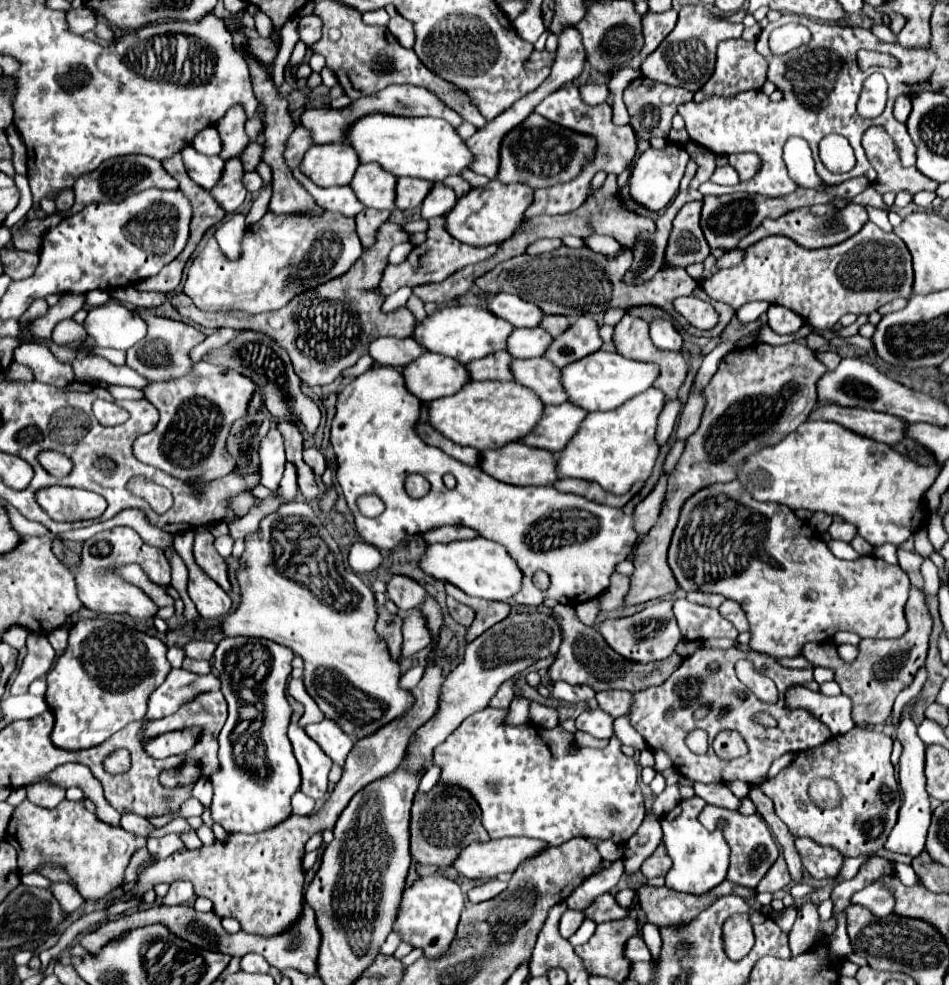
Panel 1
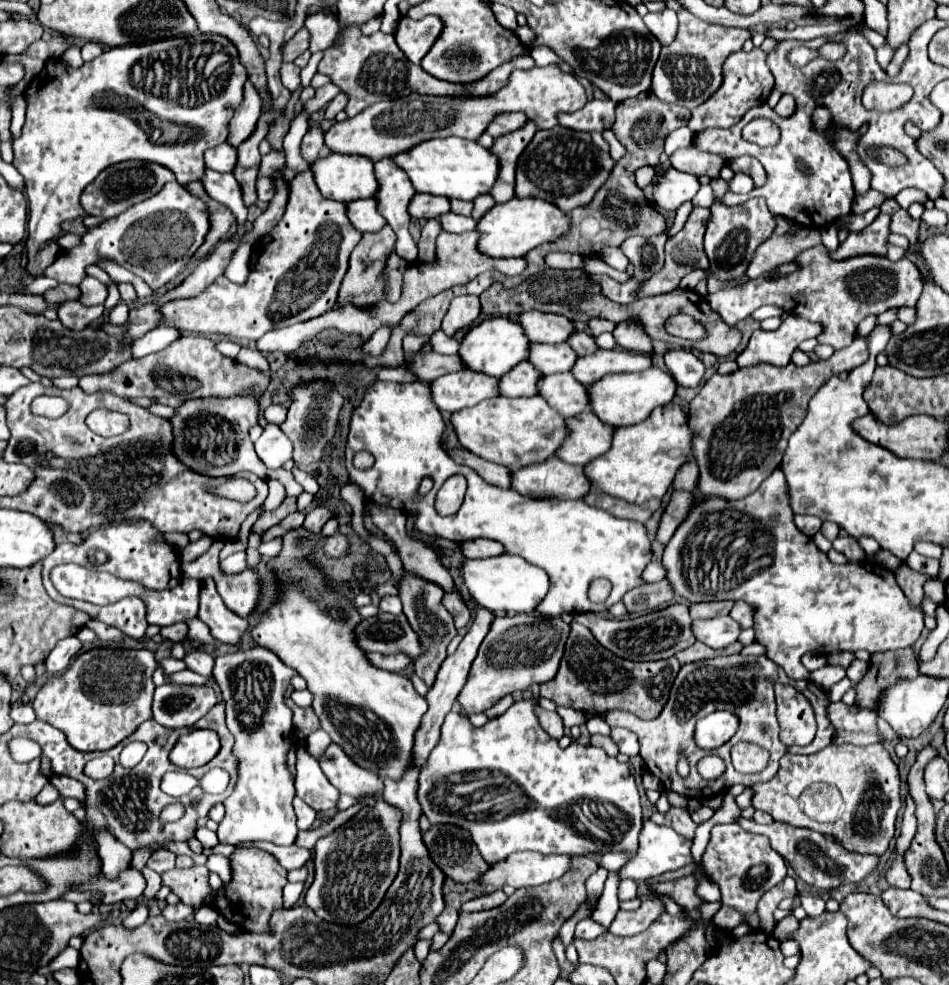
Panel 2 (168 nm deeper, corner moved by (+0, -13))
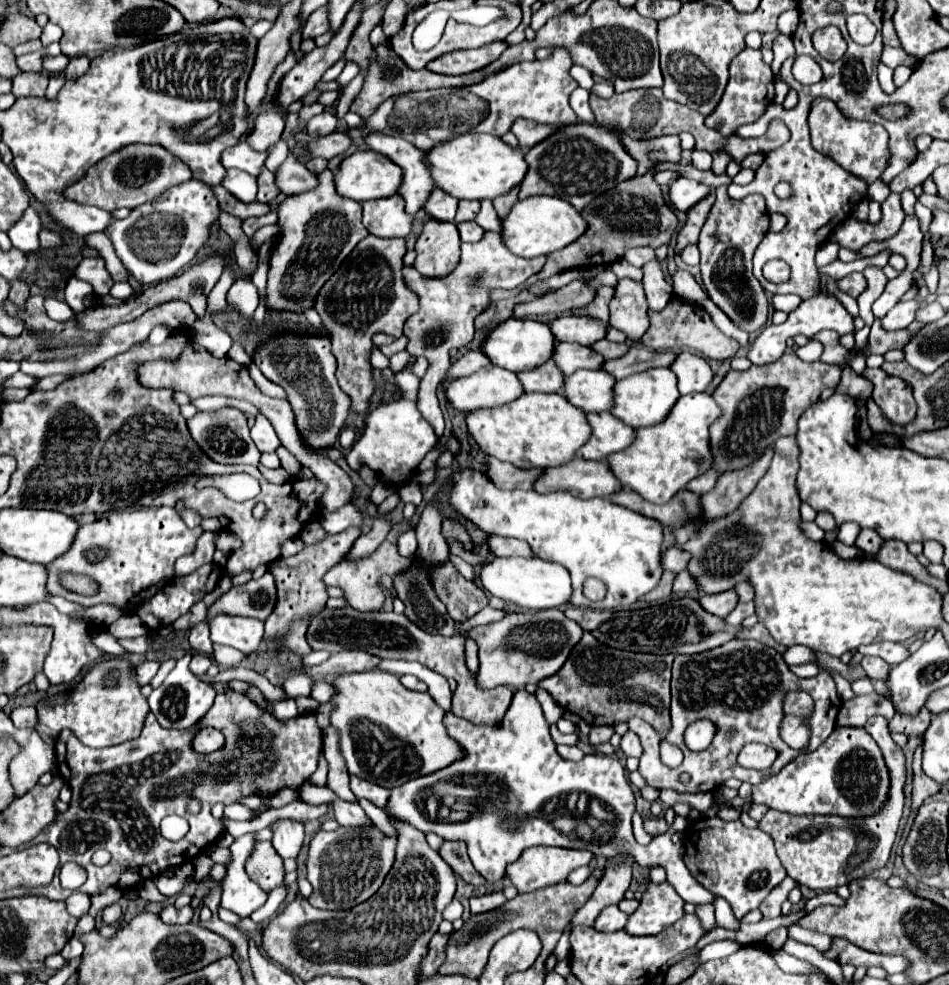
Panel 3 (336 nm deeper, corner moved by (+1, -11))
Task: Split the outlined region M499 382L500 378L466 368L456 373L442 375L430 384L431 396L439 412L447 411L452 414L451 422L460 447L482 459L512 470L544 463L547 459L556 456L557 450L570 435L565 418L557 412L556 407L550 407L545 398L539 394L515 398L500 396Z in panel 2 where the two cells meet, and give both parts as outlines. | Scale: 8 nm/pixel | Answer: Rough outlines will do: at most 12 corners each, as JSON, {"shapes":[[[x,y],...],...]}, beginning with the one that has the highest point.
{"shapes":[[[466,368],[433,380],[439,412],[500,397],[500,378]],[[539,394],[452,414],[460,447],[512,470],[570,435]]]}

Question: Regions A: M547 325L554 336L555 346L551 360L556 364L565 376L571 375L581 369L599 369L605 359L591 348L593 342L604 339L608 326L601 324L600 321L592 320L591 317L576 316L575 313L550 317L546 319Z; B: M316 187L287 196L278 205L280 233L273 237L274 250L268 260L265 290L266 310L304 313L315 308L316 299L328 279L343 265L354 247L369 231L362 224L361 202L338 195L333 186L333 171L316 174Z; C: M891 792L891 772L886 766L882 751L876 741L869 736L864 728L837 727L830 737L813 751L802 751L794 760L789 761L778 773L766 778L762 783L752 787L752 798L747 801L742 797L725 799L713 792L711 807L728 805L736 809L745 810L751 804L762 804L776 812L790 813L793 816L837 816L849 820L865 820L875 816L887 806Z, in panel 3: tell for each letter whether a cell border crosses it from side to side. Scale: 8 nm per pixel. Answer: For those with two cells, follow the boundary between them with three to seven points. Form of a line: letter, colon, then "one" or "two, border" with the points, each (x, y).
A: two, border (555, 342), (564, 340), (590, 346)
B: one
C: one

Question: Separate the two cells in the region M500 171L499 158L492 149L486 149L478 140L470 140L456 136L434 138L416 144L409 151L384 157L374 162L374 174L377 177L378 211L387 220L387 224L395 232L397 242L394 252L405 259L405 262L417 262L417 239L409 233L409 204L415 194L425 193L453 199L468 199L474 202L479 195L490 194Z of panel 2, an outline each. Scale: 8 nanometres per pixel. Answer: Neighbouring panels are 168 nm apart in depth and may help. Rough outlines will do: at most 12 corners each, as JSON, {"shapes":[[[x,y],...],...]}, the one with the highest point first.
{"shapes":[[[434,138],[392,156],[419,193],[474,202],[499,158],[478,140]],[[392,157],[374,162],[378,211],[397,236],[394,252],[417,262],[408,208],[418,191]]]}

